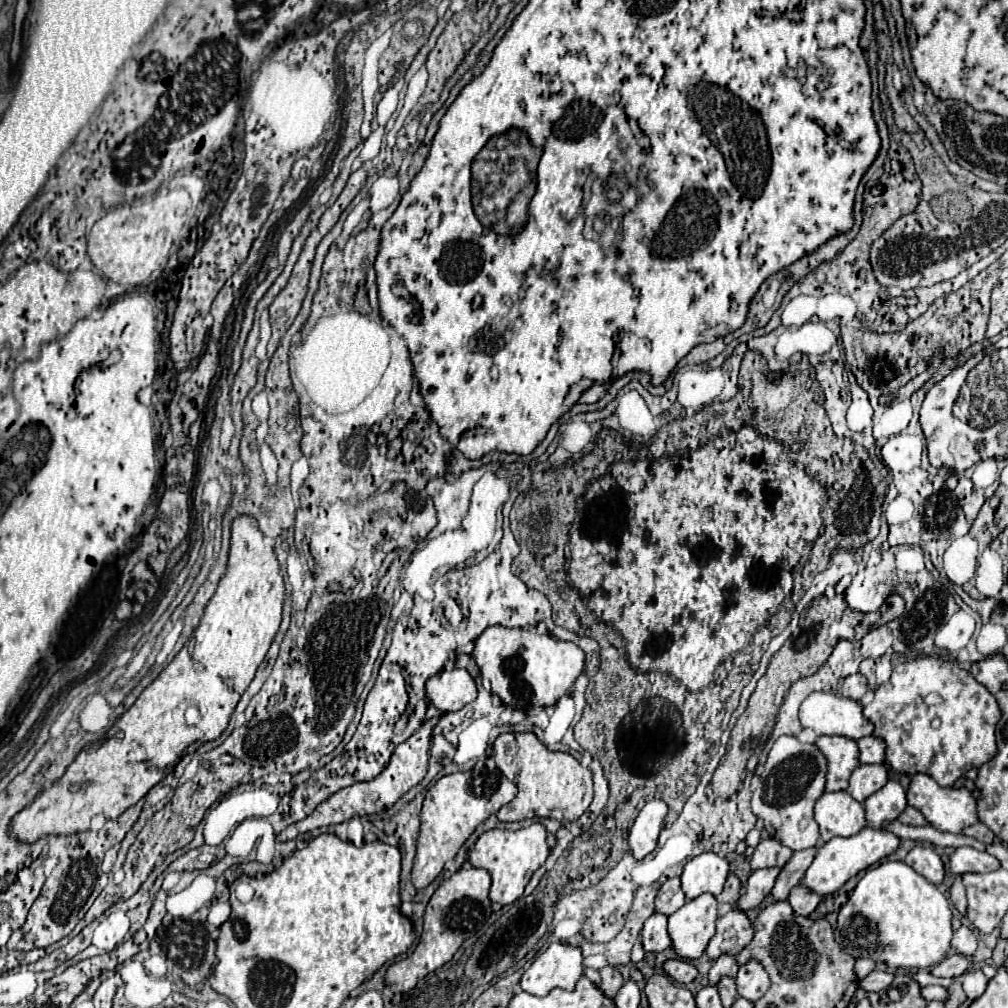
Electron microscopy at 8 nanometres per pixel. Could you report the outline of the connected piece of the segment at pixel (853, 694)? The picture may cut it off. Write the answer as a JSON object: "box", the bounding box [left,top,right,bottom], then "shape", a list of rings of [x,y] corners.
{"box":[839,672,867,700],"shape":[[[859,672],[847,676],[847,678],[843,680],[843,684],[841,684],[841,690],[839,690],[841,696],[853,698],[853,700],[863,698],[865,692],[867,692],[867,678],[865,678],[863,674],[859,674]]]}

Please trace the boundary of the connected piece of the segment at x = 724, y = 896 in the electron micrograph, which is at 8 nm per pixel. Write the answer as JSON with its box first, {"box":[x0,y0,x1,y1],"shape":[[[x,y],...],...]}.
{"box":[719,874,741,904],"shape":[[[729,874],[729,878],[727,878],[727,882],[725,882],[725,888],[723,888],[723,892],[719,894],[719,902],[725,902],[725,904],[735,904],[737,902],[737,898],[741,896],[741,880],[735,876],[735,874]]]}

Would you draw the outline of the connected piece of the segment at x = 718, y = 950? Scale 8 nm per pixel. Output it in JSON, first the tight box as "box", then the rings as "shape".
{"box":[709,908,753,958],"shape":[[[733,908],[717,920],[717,932],[709,940],[709,958],[719,958],[721,954],[739,954],[753,938],[753,926],[743,910]]]}

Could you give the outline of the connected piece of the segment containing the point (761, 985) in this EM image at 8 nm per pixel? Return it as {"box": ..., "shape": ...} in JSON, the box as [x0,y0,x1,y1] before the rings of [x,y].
{"box":[735,958,769,1002],"shape":[[[751,958],[747,964],[739,966],[735,984],[737,984],[739,996],[755,1002],[755,1000],[759,1000],[767,992],[767,988],[769,988],[769,976],[767,976],[765,968],[761,966],[761,962],[757,962],[757,960]]]}

